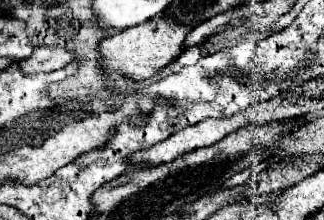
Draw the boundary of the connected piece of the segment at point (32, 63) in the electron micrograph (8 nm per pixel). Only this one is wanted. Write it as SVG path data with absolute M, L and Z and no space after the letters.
M38 47L32 51L30 57L22 59L18 63L20 71L26 75L32 73L48 73L66 67L72 61L72 53L64 51L60 47Z

